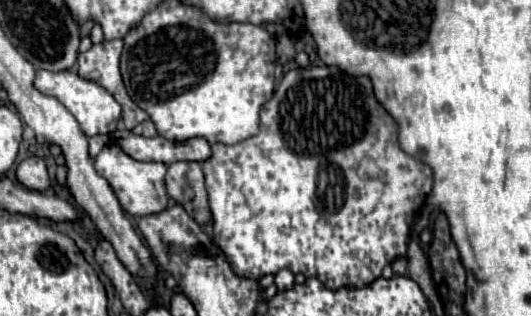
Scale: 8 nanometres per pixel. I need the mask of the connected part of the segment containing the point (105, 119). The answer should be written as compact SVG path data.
M40 69L36 73L34 85L38 85L38 89L42 93L46 93L46 95L54 95L76 117L82 133L88 135L88 137L94 137L98 133L102 133L102 135L114 133L122 123L122 107L120 107L120 103L102 85L78 77L78 73L72 71L72 69L62 71L62 73L52 73L52 71Z

